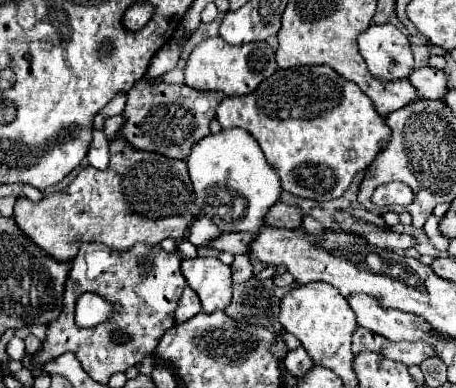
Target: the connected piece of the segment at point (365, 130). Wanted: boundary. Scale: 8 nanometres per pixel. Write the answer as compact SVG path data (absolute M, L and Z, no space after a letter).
M325 65L277 69L253 93L245 97L225 97L217 105L217 121L223 129L241 127L249 131L263 149L267 163L281 177L283 189L313 201L331 201L341 197L349 189L353 177L371 165L391 137L391 129L385 125L383 117L377 115L371 99L367 99L355 83L345 81Z

